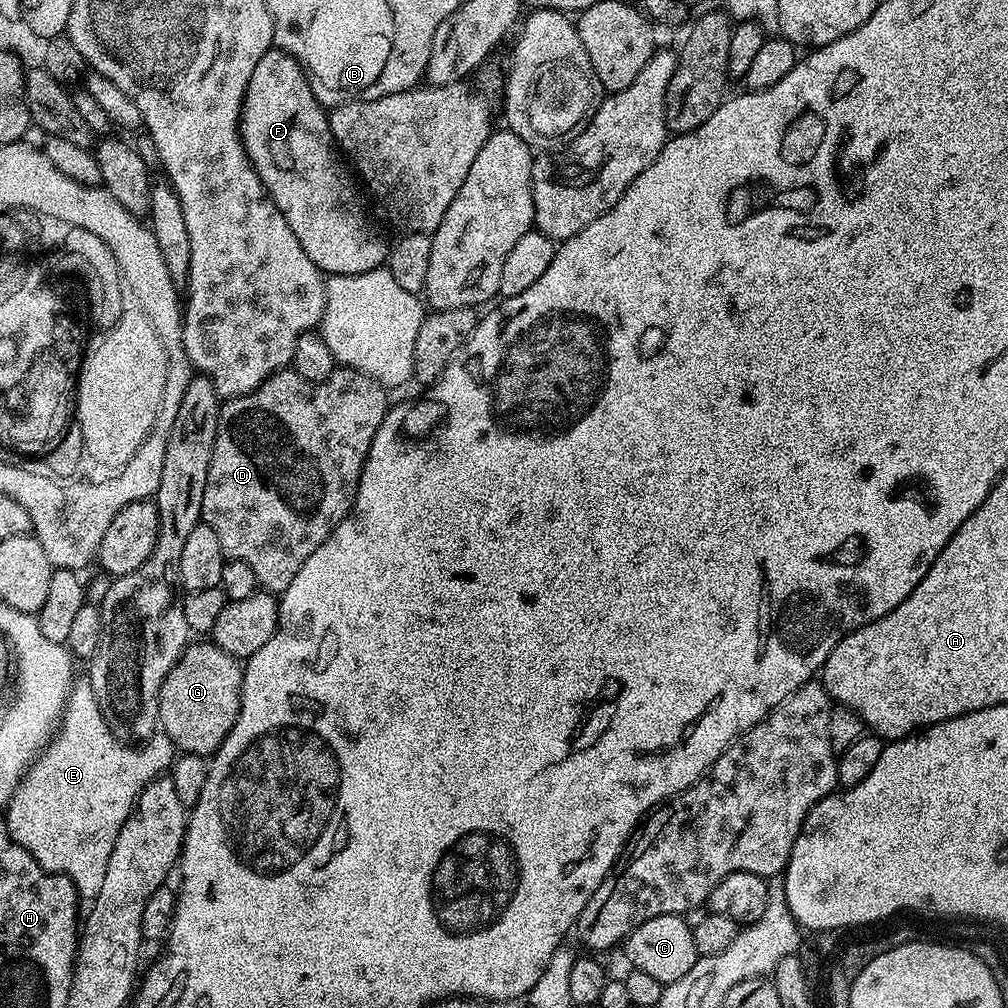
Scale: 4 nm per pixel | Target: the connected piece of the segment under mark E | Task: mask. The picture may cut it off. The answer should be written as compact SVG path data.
M77 679L68 701L64 703L64 715L60 717L54 735L44 751L32 761L32 767L24 773L12 801L6 806L12 841L27 850L48 872L61 872L72 879L85 901L95 900L106 879L106 866L110 863L110 850L114 850L118 830L122 830L126 818L136 807L136 799L144 787L150 781L163 777L171 769L177 755L177 748L163 734L149 736L142 746L133 746L117 736L108 727L102 710L98 710L94 690L87 679Z

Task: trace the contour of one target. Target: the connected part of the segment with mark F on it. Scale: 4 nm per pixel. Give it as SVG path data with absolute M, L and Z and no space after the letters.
M273 46L269 48L266 54L262 54L262 59L259 60L258 66L254 66L254 74L250 74L250 82L246 86L246 94L244 95L242 110L240 111L240 140L244 144L246 154L258 174L262 186L268 192L268 197L275 202L278 206L278 210L282 210L286 222L290 222L290 230L294 230L294 238L298 238L298 242L302 242L302 250L306 250L306 254L310 254L310 262L314 262L314 266L318 266L321 273L327 274L328 276L362 274L363 272L369 272L370 270L381 267L381 265L387 261L390 251L389 241L384 241L383 238L380 237L379 230L376 229L375 222L368 220L368 212L364 209L363 202L360 201L361 189L358 187L353 173L346 167L343 159L340 159L341 161L336 160L336 156L338 157L338 145L332 138L332 131L328 125L328 112L326 111L325 105L318 102L318 98L312 89L312 81L308 79L307 72L305 72L304 67L302 67L289 52L283 52L281 48Z

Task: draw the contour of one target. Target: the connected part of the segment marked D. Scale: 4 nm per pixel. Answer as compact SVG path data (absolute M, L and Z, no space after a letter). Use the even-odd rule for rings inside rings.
M337 366L324 381L308 381L300 377L293 370L276 372L270 378L258 386L250 394L233 396L225 399L220 405L218 414L218 434L214 438L214 454L210 458L210 470L206 474L206 490L202 493L202 514L200 519L210 530L214 530L218 537L218 543L222 546L222 554L225 560L237 560L246 562L254 570L254 578L261 589L273 594L282 594L290 582L294 582L294 574L302 570L302 562L326 542L326 538L336 529L338 522L348 516L352 503L358 490L358 482L362 478L362 470L366 458L370 454L370 442L374 442L374 434L378 434L378 426L382 426L382 418L388 413L390 407L389 393L383 384L379 384L374 378L362 374L353 368Z

